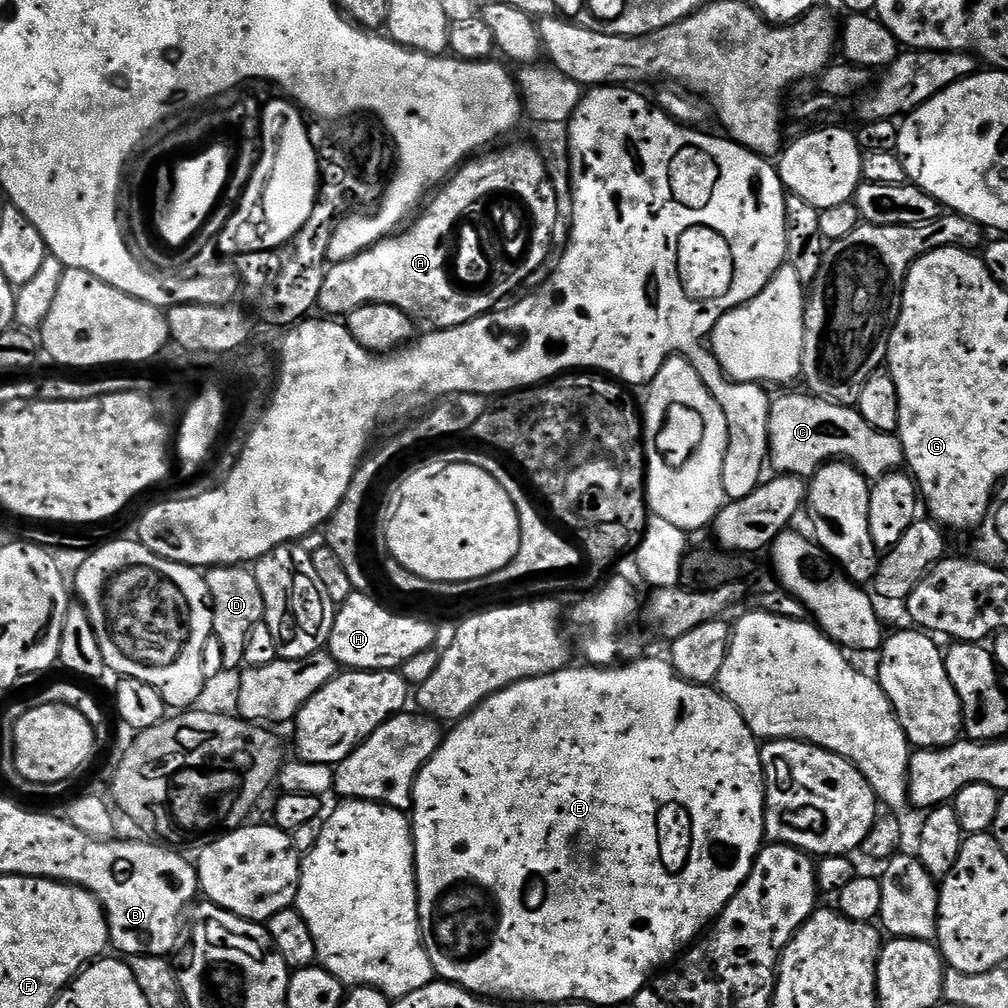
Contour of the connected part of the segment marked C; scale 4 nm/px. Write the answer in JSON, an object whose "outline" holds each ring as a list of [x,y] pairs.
{"outline":[[[804,390],[771,401],[769,450],[771,467],[773,464],[777,473],[801,478],[810,478],[823,464],[842,460],[875,482],[904,464],[899,435],[874,430],[855,407],[823,400]]]}

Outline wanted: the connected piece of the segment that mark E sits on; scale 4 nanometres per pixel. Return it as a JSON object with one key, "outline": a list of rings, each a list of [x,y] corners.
{"outline":[[[639,658],[625,663],[623,666],[583,666],[584,668],[569,666],[545,676],[535,676],[529,680],[514,682],[503,688],[502,691],[495,692],[493,696],[485,698],[470,715],[455,721],[449,727],[452,728],[449,732],[447,729],[446,735],[441,739],[438,750],[430,758],[430,762],[426,762],[426,766],[422,766],[412,787],[412,811],[410,813],[412,841],[416,847],[418,916],[424,949],[430,954],[433,973],[439,979],[440,976],[444,979],[441,981],[457,988],[465,988],[468,993],[481,998],[497,996],[500,1000],[537,1000],[540,1004],[564,1004],[567,1000],[581,1000],[584,1004],[624,1004],[627,1000],[629,1003],[635,1001],[637,994],[644,989],[644,985],[649,980],[653,979],[657,970],[671,965],[715,921],[716,917],[721,916],[724,908],[730,902],[730,898],[734,898],[734,894],[746,882],[757,854],[766,843],[764,835],[766,785],[764,767],[760,761],[761,741],[752,733],[750,726],[746,726],[739,710],[715,687],[683,680],[667,659],[646,659]]]}

